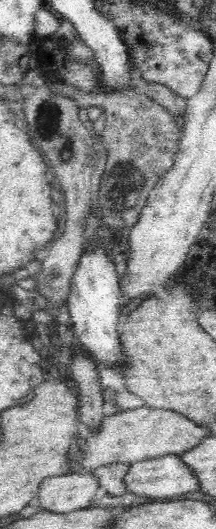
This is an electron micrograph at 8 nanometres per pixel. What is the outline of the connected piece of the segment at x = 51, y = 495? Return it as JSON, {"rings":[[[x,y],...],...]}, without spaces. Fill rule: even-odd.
{"rings":[[[93,474],[56,475],[44,479],[37,498],[44,510],[68,513],[88,508],[99,486],[99,480]]]}

